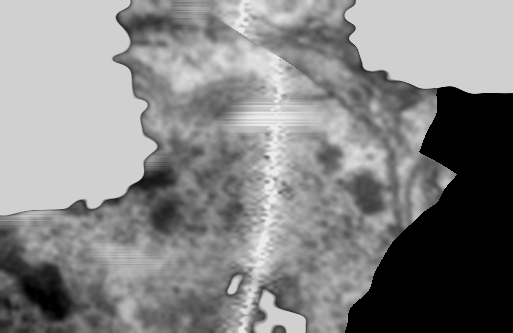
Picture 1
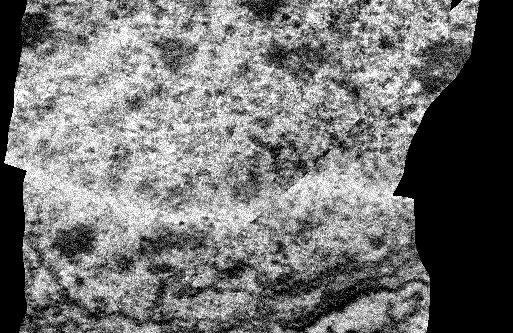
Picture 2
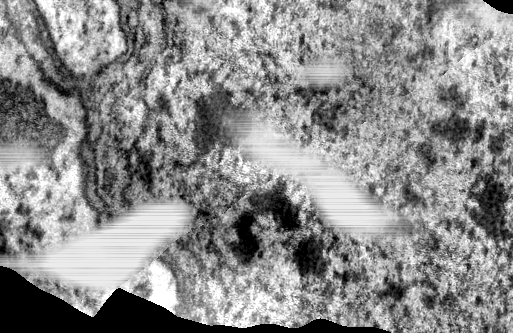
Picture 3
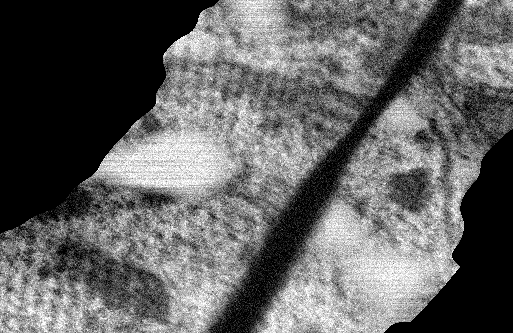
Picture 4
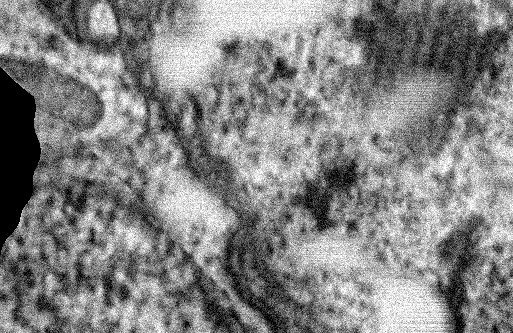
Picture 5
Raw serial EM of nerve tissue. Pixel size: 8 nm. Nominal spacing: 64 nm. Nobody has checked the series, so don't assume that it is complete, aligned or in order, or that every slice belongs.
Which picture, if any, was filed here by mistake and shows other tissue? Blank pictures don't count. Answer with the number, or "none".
none

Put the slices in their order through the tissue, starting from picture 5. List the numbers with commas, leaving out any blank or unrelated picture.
5, 1, 4, 2, 3

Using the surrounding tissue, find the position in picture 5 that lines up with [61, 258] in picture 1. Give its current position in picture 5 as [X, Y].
[427, 246]

